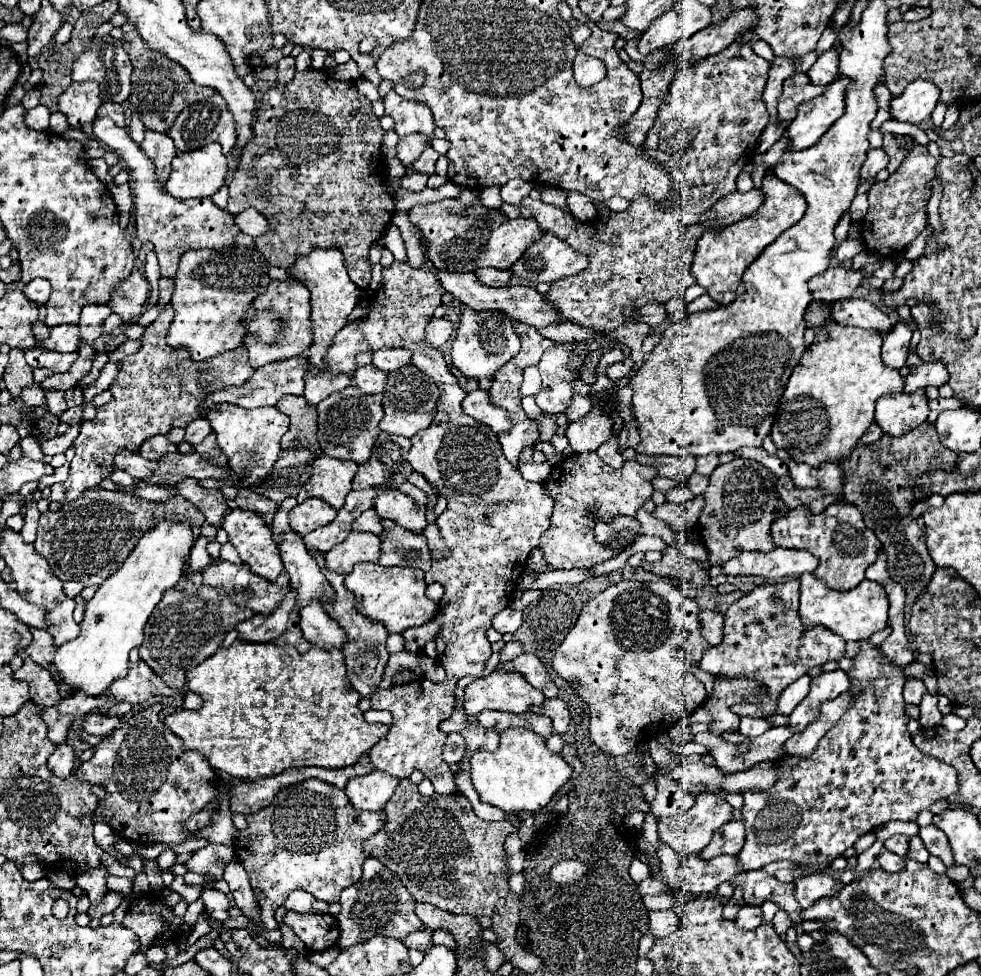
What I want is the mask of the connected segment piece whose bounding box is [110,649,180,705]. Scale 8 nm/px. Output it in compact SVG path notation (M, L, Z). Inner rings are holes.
M138 649L130 655L128 675L124 679L116 679L110 693L116 697L116 701L128 701L132 705L142 703L152 695L180 695L180 691L168 687L160 677L154 675L154 671L140 659Z

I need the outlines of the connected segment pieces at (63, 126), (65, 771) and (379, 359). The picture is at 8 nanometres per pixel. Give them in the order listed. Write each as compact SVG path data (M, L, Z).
M52 113L52 117L50 117L50 131L54 131L54 133L58 133L58 135L62 135L62 133L66 133L70 129L70 125L68 125L68 121L66 121L66 115L64 113Z
M68 745L56 747L56 751L48 757L48 767L56 777L66 779L74 769L74 753L72 753L72 749Z
M384 347L384 349L376 349L372 351L374 357L374 365L382 371L394 371L400 369L404 365L410 363L410 351L408 349L396 349L396 347Z

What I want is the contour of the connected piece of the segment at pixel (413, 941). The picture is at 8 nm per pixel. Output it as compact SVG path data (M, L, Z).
M430 929L416 931L414 935L408 935L408 937L404 939L404 945L406 945L406 947L414 947L414 949L418 949L418 951L422 951L422 953L428 953L428 951L432 949L432 945L434 945L434 941L432 941L432 931L430 931Z

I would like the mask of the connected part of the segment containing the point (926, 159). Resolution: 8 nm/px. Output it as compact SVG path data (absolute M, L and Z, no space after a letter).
M914 145L912 151L904 157L902 165L896 173L892 173L886 181L874 183L868 191L870 209L862 223L862 239L868 251L876 255L892 255L896 251L904 251L928 225L926 219L926 203L930 195L930 181L934 177L936 159L928 153L924 145Z

